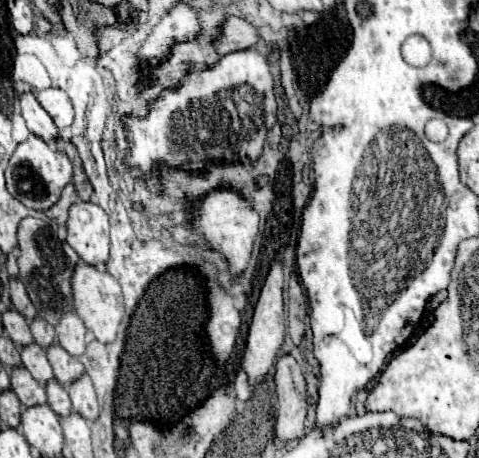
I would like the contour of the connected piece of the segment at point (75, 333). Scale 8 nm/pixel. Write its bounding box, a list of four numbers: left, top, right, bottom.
[55,311,85,357]

